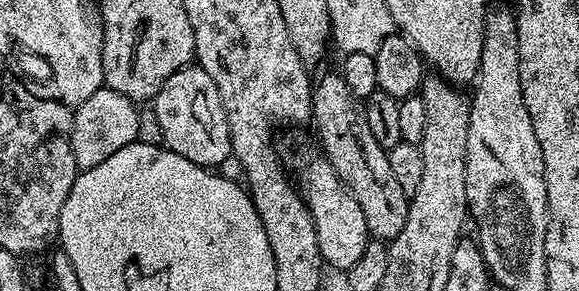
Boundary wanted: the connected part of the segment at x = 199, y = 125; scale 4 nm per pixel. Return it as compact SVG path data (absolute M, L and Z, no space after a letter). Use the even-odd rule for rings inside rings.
M190 65L171 73L163 81L163 89L153 96L151 109L159 117L161 141L164 146L195 165L210 169L220 168L220 163L233 154L233 137L229 133L229 122L225 116L225 106L215 89L215 81L202 67Z

